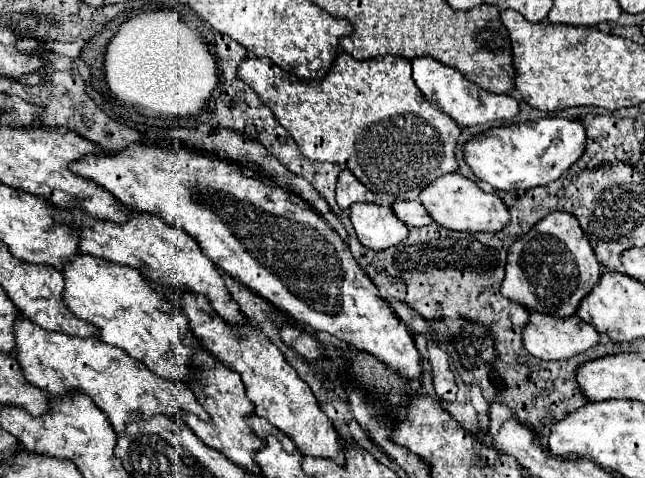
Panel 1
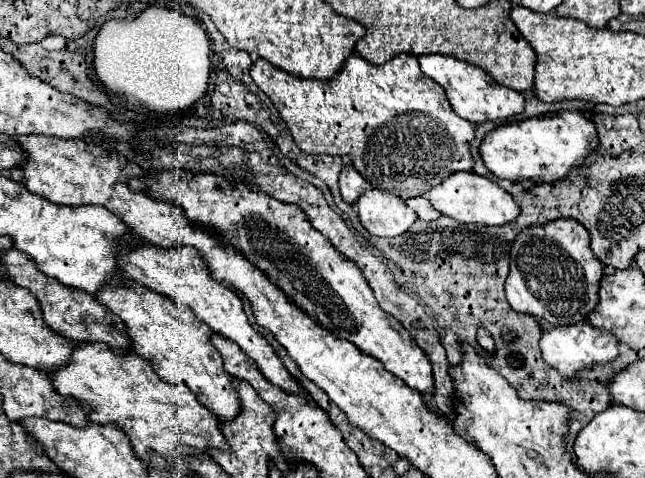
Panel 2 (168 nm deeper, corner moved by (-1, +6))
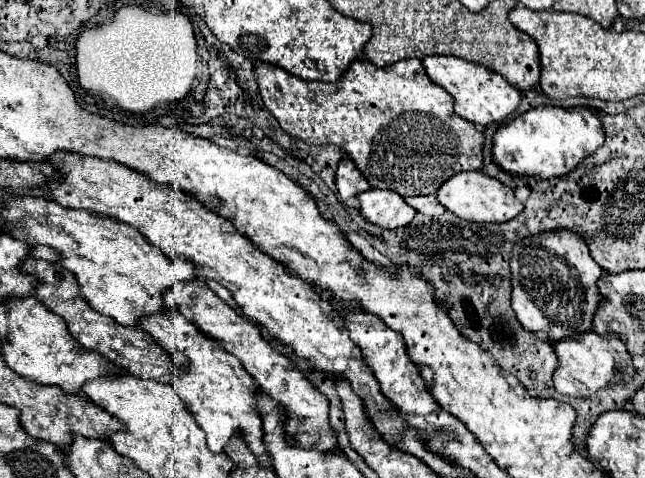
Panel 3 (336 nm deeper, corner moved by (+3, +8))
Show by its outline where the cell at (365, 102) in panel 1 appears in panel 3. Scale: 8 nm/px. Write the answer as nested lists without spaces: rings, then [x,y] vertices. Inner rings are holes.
[[[357,59],[335,85],[307,83],[269,63],[259,63],[255,67],[255,79],[265,107],[279,121],[283,131],[307,145],[337,145],[353,159],[371,187],[391,189],[401,197],[433,195],[451,175],[479,171],[483,167],[483,133],[473,123],[455,115],[453,97],[425,75],[421,59],[403,59],[387,67],[375,67],[369,61]]]

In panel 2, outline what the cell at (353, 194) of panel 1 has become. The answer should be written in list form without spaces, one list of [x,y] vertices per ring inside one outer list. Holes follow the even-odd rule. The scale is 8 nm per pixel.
[[[345,165],[343,171],[341,171],[341,177],[339,177],[339,185],[341,185],[341,195],[343,195],[343,201],[345,203],[355,203],[365,191],[371,189],[371,183],[365,181],[357,169],[353,165]]]

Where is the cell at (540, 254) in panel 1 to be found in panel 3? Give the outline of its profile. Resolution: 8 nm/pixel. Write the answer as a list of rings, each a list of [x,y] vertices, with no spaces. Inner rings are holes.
[[[559,229],[559,231],[549,231],[549,233],[545,231],[539,235],[531,235],[519,241],[511,253],[511,285],[513,285],[511,307],[525,329],[533,333],[539,333],[539,331],[545,333],[549,341],[585,333],[591,329],[593,313],[599,305],[597,279],[601,277],[601,273],[603,269],[593,261],[585,239],[581,239],[577,233],[569,229]]]

